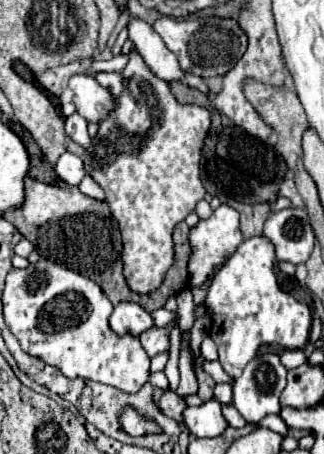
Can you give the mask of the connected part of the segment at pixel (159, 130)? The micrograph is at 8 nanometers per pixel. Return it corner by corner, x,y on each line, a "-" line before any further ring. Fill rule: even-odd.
131,50
127,66
121,70
121,76
127,80
127,88
117,96
115,112
99,124
91,146
85,152
85,172
97,180
105,190
105,202
111,208
111,216
119,222
123,236
123,276
131,290
147,294
159,288
165,278
165,272
173,264
173,228
189,212
195,210
195,204
205,196
205,188
199,178
199,158
201,148
211,126
211,116
205,108
195,104
179,104
165,80
159,80
151,68
143,62
139,52

